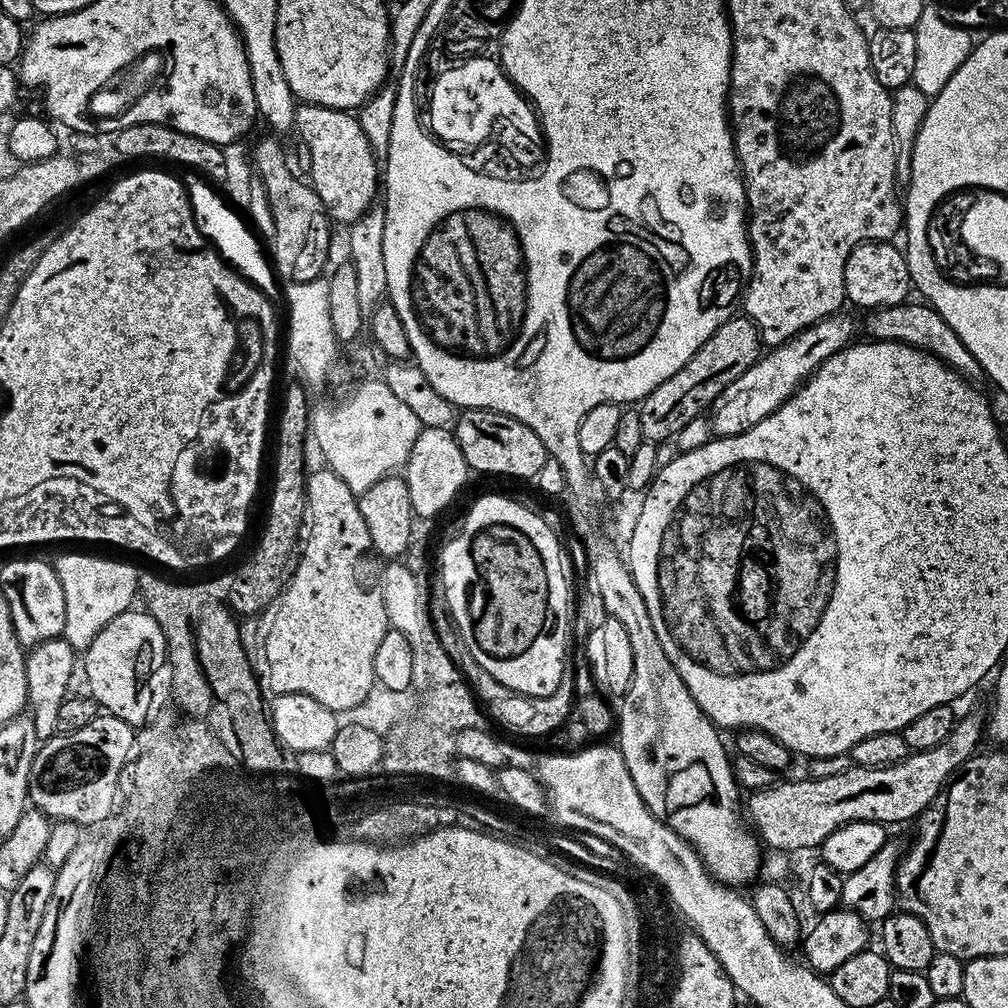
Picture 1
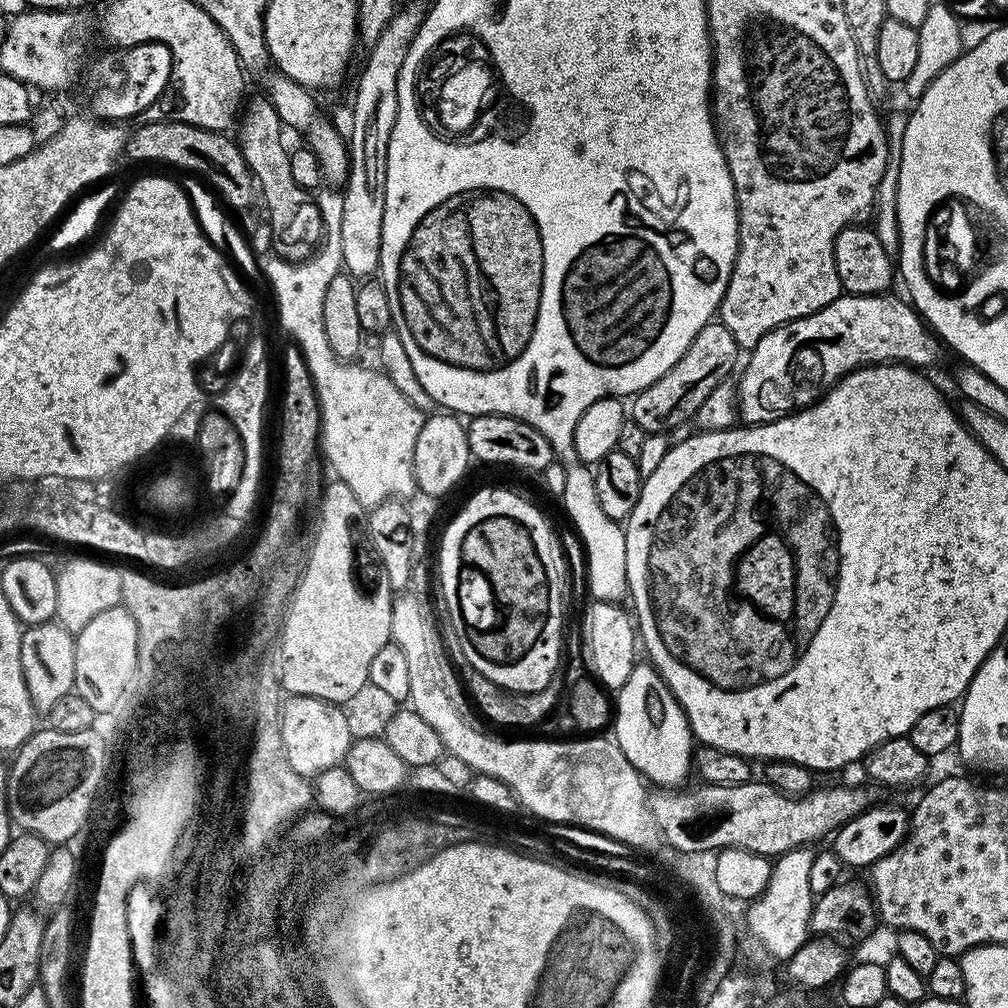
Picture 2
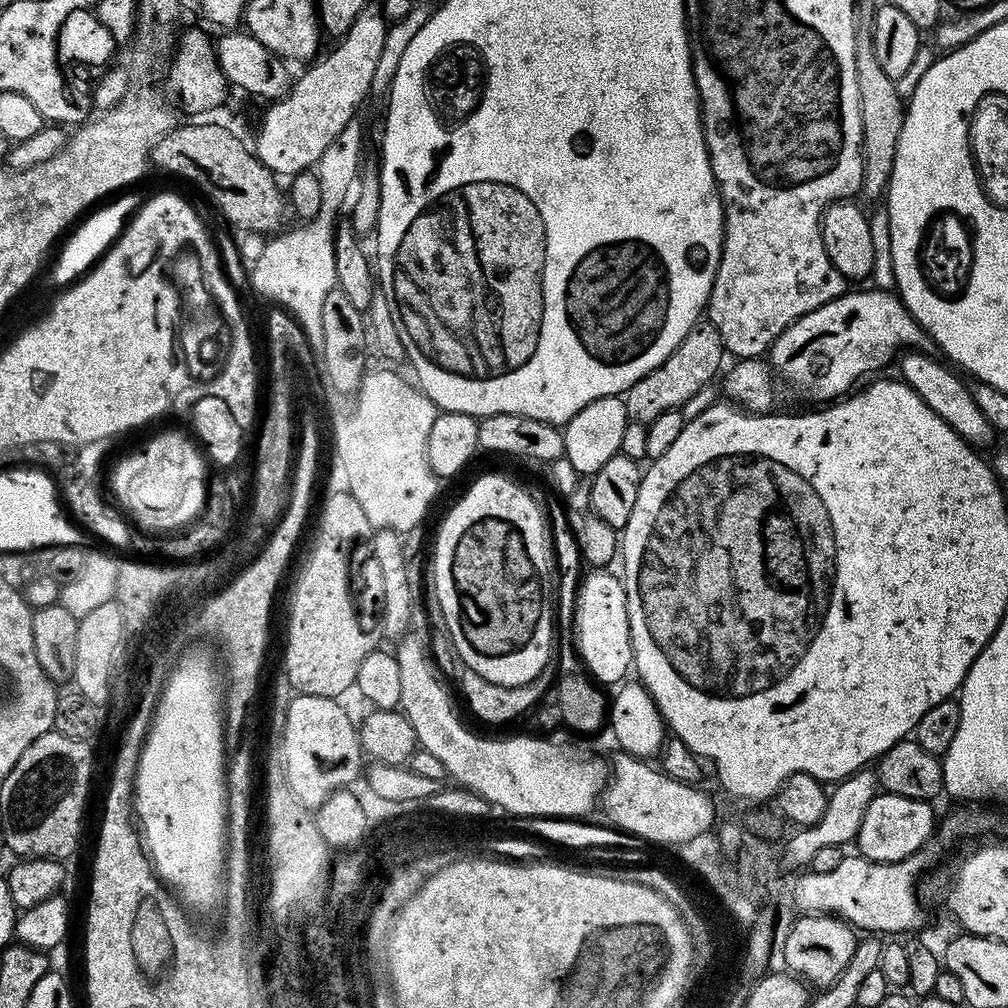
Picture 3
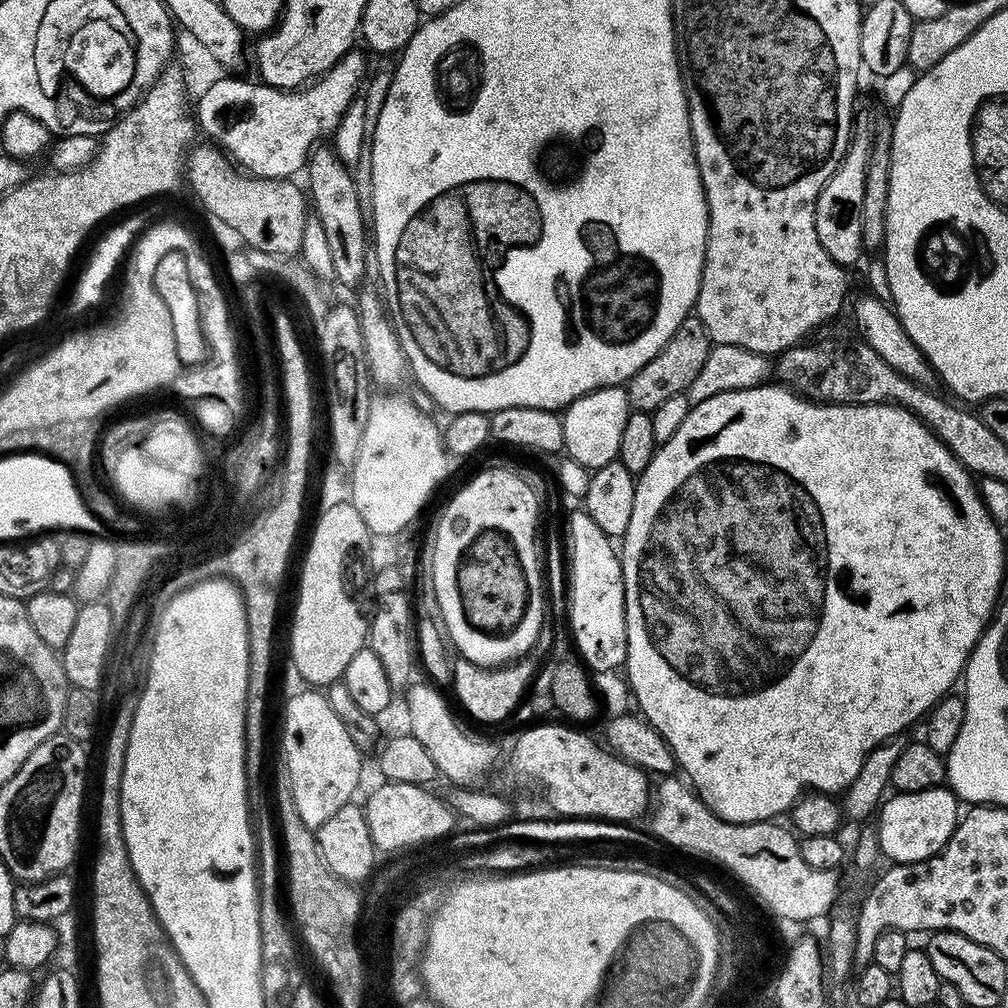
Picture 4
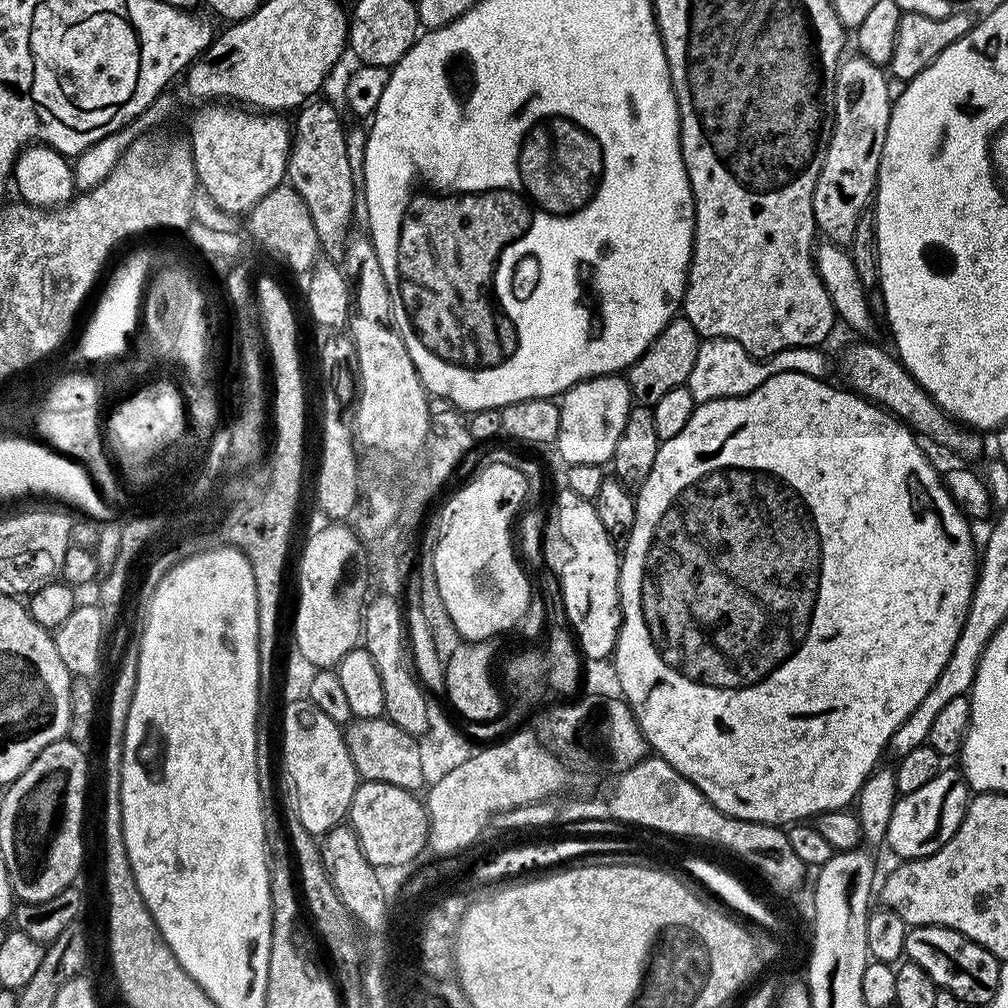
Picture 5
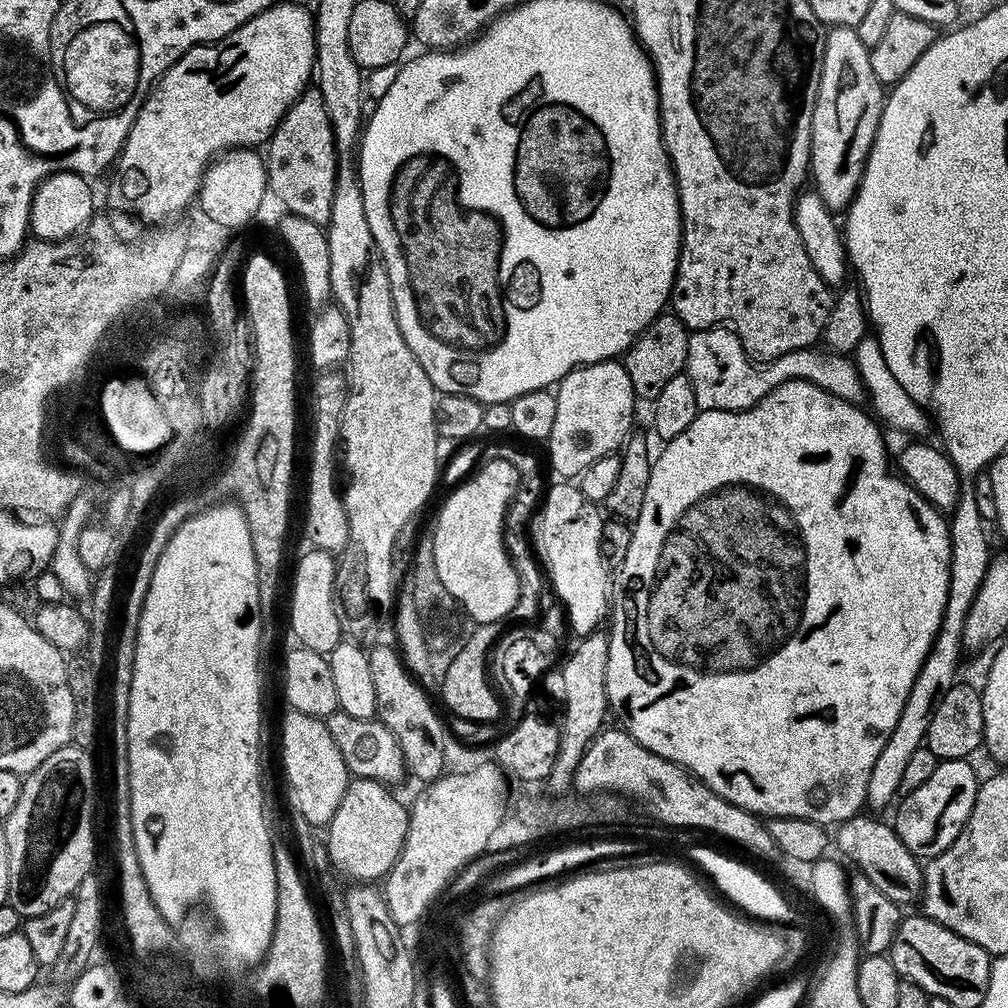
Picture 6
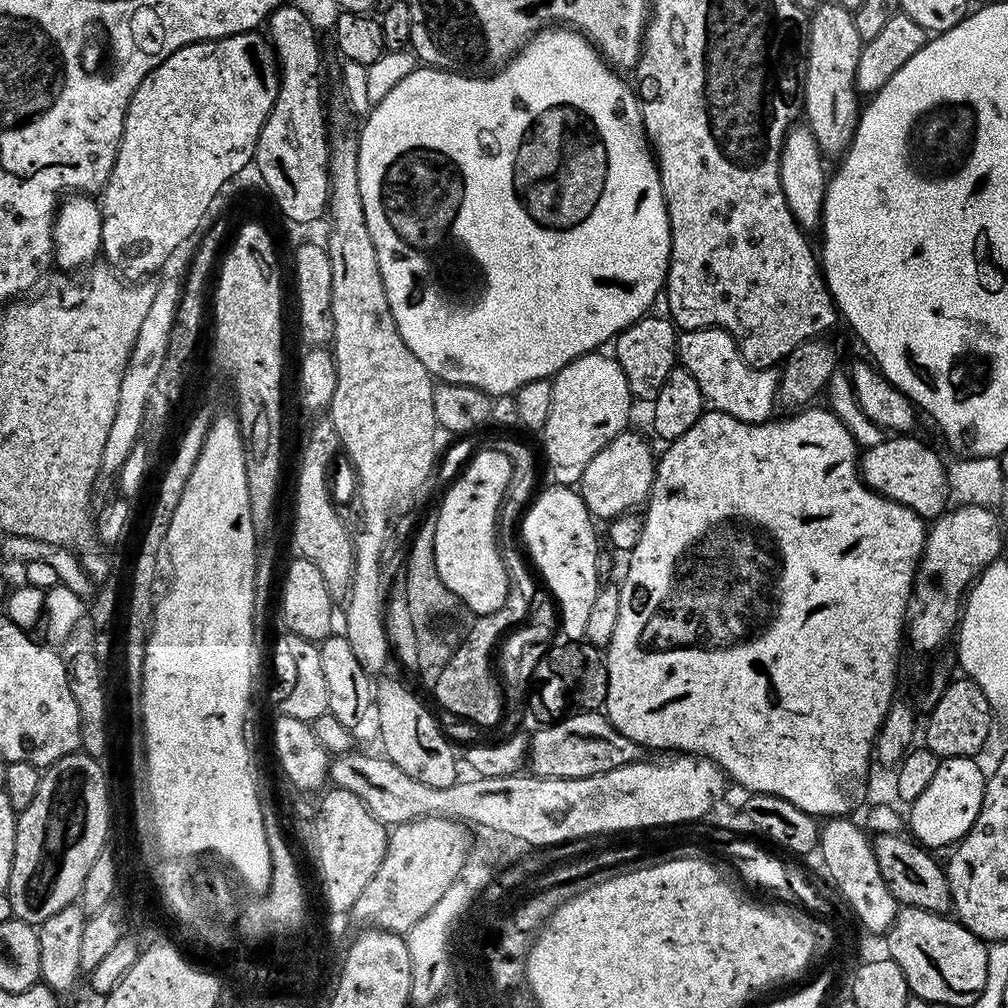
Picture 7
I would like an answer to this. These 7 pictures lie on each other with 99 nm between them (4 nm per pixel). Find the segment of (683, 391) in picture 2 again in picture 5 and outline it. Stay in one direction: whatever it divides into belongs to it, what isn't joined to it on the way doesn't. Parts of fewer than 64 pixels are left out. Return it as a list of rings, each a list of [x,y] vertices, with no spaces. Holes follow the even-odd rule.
[[[677,314],[664,327],[662,334],[658,334],[654,342],[650,342],[648,349],[627,369],[626,379],[632,391],[633,401],[651,406],[668,391],[685,387],[694,362],[697,361],[701,341],[702,337],[696,333],[692,323],[684,315]]]

